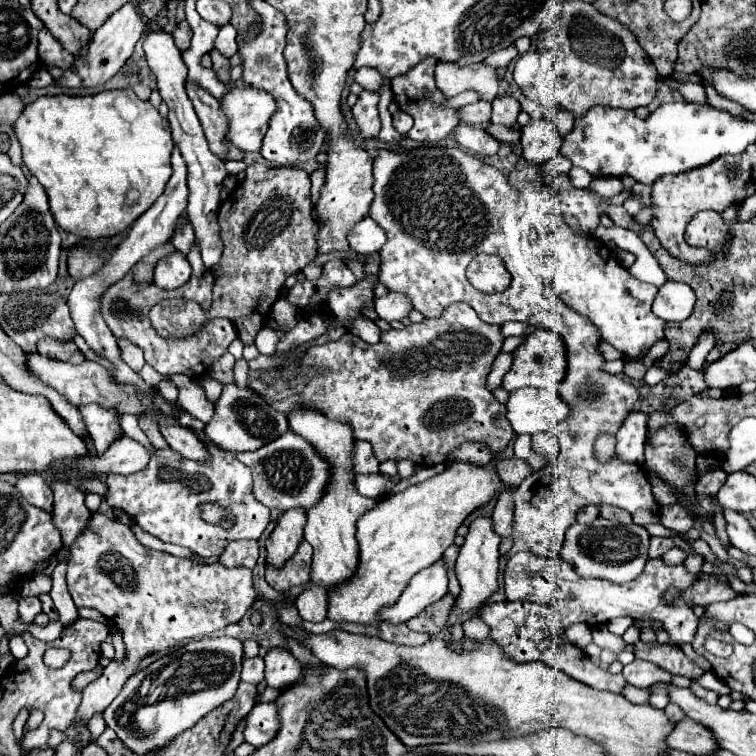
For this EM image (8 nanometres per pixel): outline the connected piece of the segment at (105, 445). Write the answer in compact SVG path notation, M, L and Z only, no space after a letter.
M85 405L79 409L85 419L87 431L95 443L95 453L97 457L101 457L109 449L111 443L123 437L121 427L117 425L117 415L113 411L101 409L99 405Z

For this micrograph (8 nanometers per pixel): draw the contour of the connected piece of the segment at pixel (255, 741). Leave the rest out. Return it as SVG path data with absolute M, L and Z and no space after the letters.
M259 703L247 715L245 741L255 747L261 747L277 735L279 727L281 727L281 719L277 707L273 703Z

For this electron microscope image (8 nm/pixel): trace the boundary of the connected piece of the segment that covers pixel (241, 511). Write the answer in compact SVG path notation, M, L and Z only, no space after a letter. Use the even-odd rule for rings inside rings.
M217 445L207 447L207 451L207 461L191 461L167 447L153 455L157 457L157 465L151 465L151 469L145 469L145 473L135 473L131 477L109 473L107 503L129 513L149 535L165 543L189 547L201 557L219 557L235 539L259 539L269 523L269 509L265 509L265 505L257 503L253 497L249 467L235 459L235 455L217 449ZM203 501L229 507L229 511L235 515L235 527L225 531L199 519L199 503Z

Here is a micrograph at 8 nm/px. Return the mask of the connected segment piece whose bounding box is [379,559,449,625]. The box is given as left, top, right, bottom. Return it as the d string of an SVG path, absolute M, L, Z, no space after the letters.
M439 559L433 567L417 573L393 605L379 611L379 621L387 621L391 625L407 623L447 593L447 581L447 569Z

